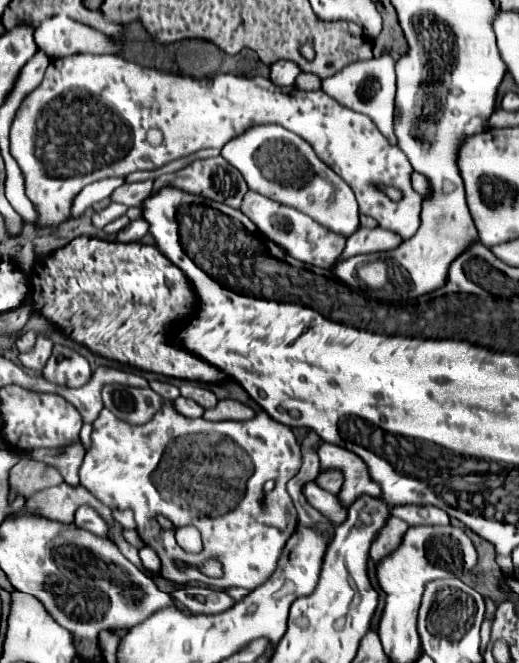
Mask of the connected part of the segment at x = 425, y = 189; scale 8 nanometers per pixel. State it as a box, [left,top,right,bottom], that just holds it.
[412,174,430,200]

